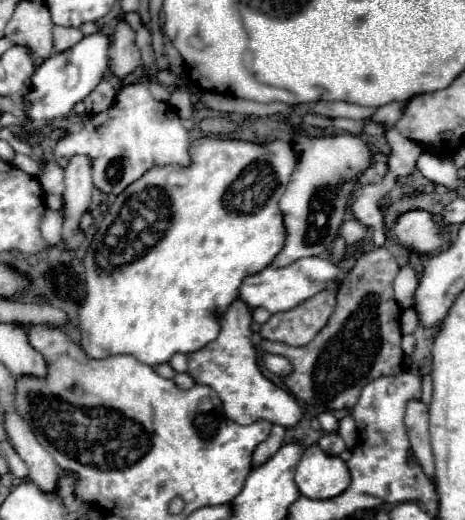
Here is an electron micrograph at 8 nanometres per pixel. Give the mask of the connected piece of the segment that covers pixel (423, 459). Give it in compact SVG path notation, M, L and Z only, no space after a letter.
M411 399L407 403L407 413L405 413L405 427L411 443L411 453L415 461L421 465L423 473L435 483L435 461L433 461L433 451L429 443L429 409L423 401Z

